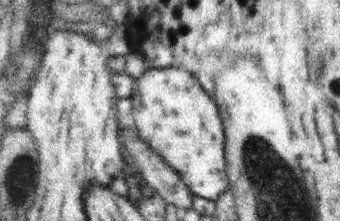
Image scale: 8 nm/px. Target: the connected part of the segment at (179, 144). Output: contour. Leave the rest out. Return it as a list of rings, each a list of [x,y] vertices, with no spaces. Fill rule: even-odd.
[[[181,68],[148,69],[131,97],[133,127],[189,187],[194,196],[216,201],[228,186],[224,159],[225,134],[215,101],[193,75]]]

